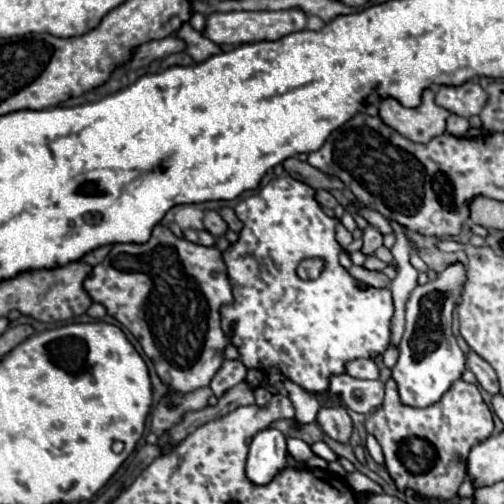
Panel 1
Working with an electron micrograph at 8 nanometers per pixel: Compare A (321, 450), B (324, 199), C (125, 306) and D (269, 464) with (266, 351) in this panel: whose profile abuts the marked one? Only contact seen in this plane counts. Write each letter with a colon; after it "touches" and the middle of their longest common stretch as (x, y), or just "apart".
A: apart
B: touches (318, 203)
C: touches (228, 304)
D: apart

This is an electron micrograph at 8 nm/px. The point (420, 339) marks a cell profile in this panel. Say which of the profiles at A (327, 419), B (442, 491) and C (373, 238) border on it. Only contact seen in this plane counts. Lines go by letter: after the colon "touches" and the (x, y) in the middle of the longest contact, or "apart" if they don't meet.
A: apart
B: touches (420, 407)
C: apart

